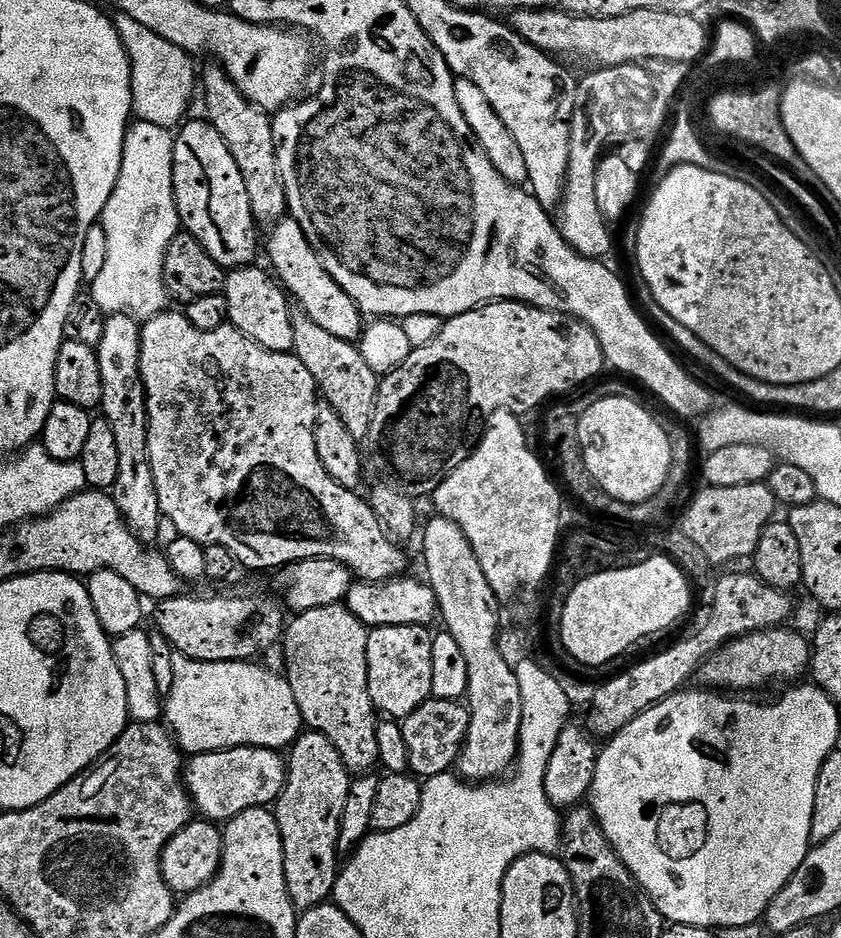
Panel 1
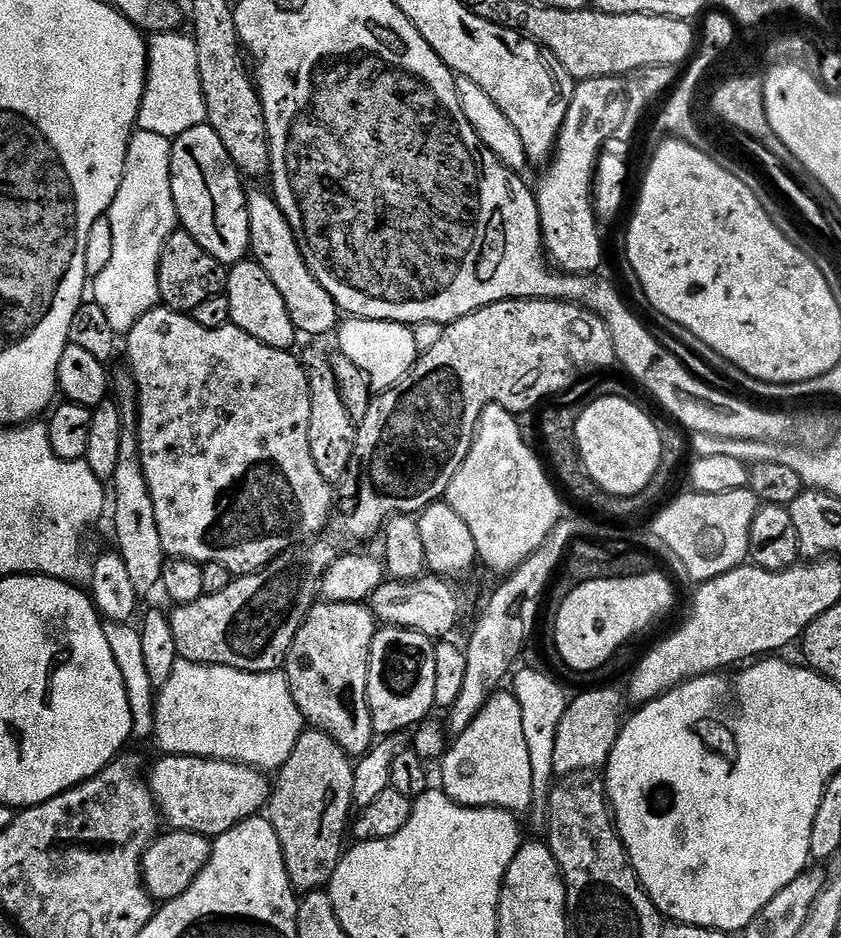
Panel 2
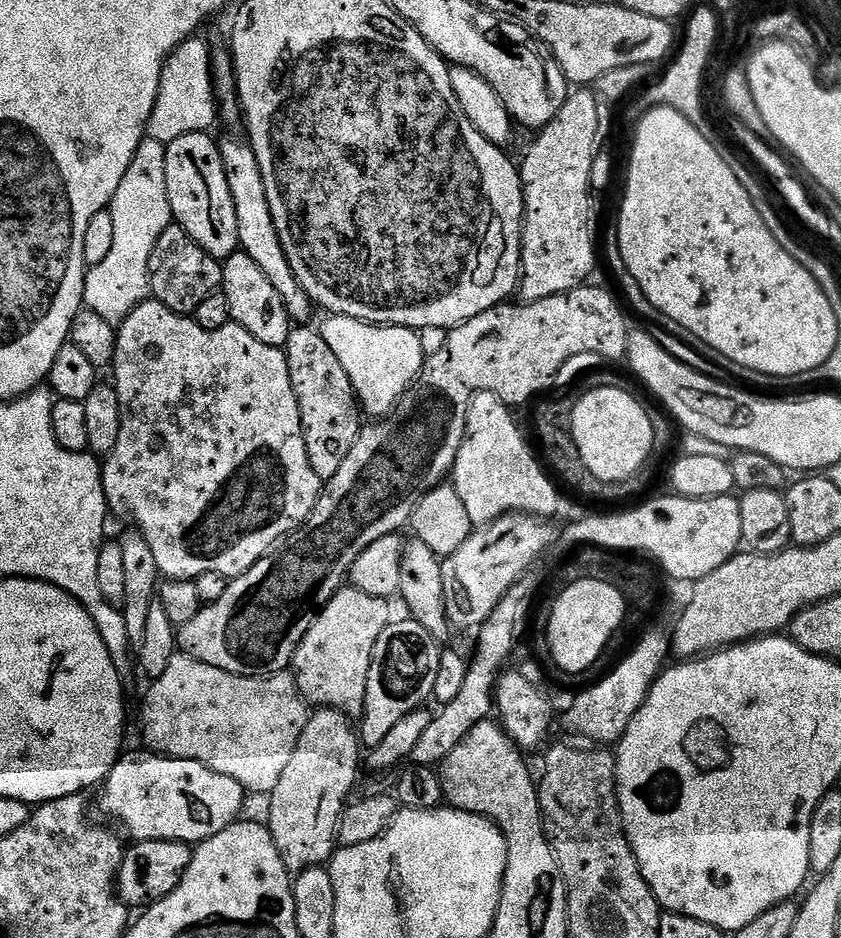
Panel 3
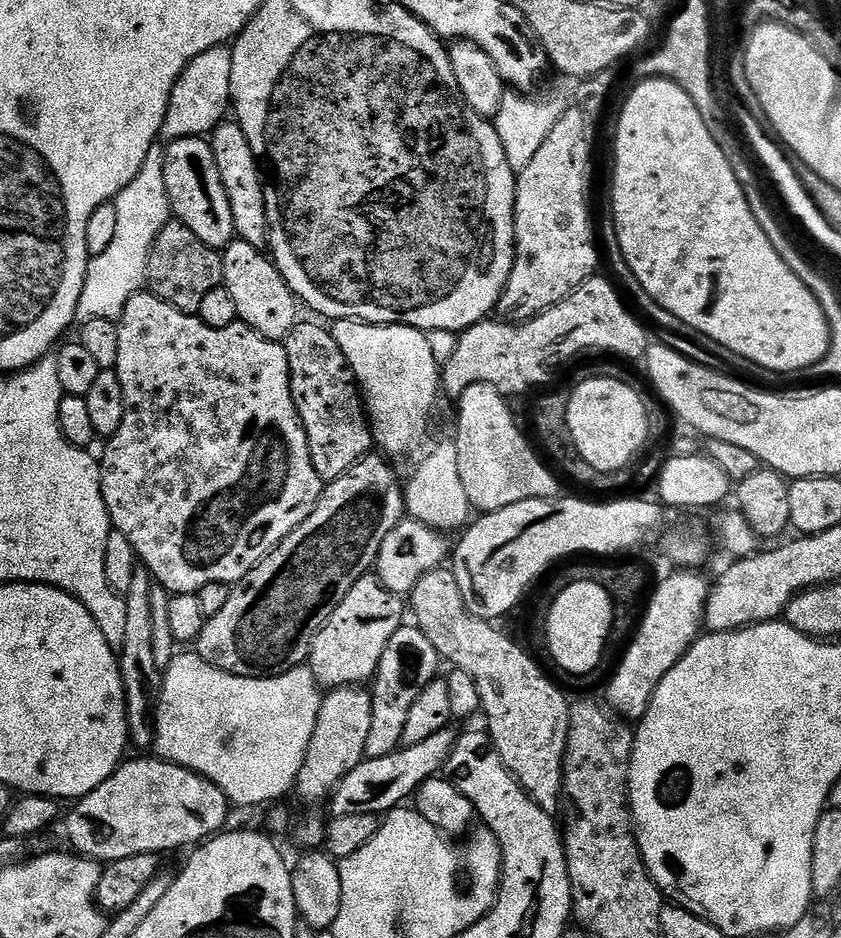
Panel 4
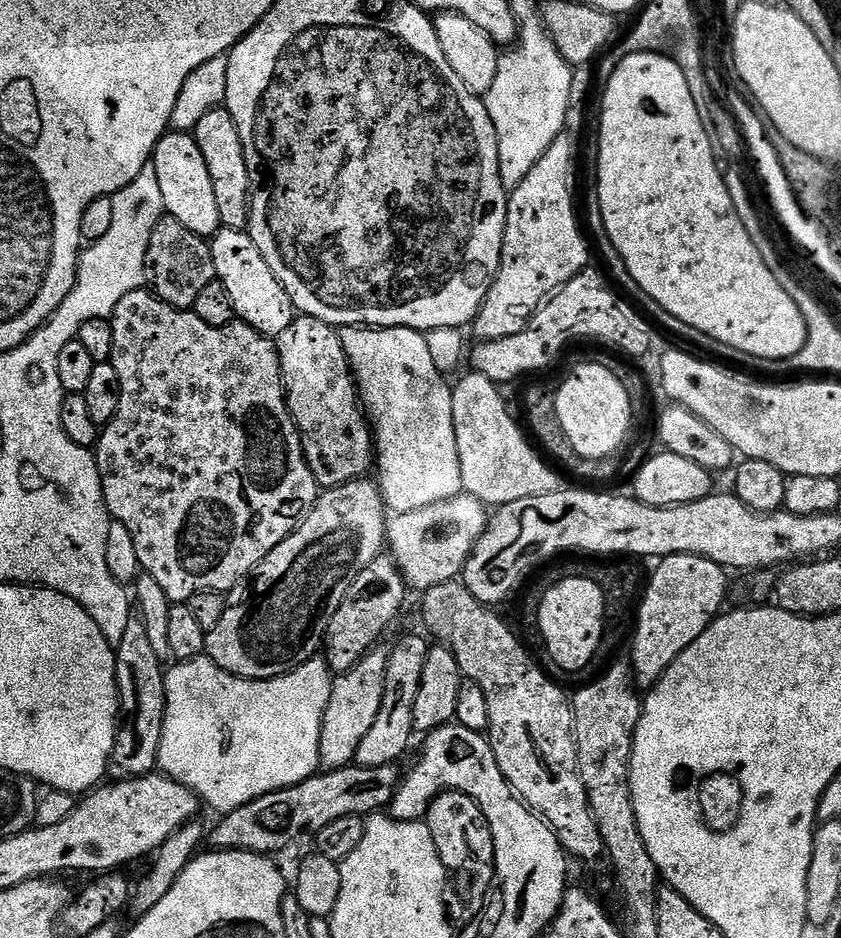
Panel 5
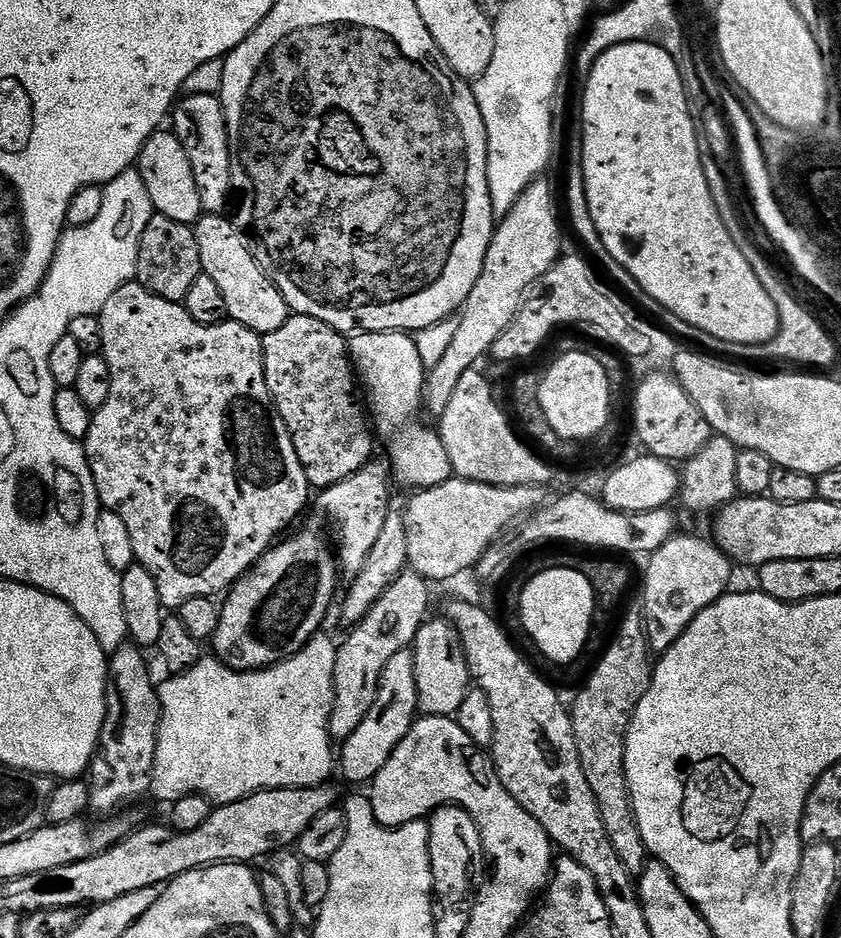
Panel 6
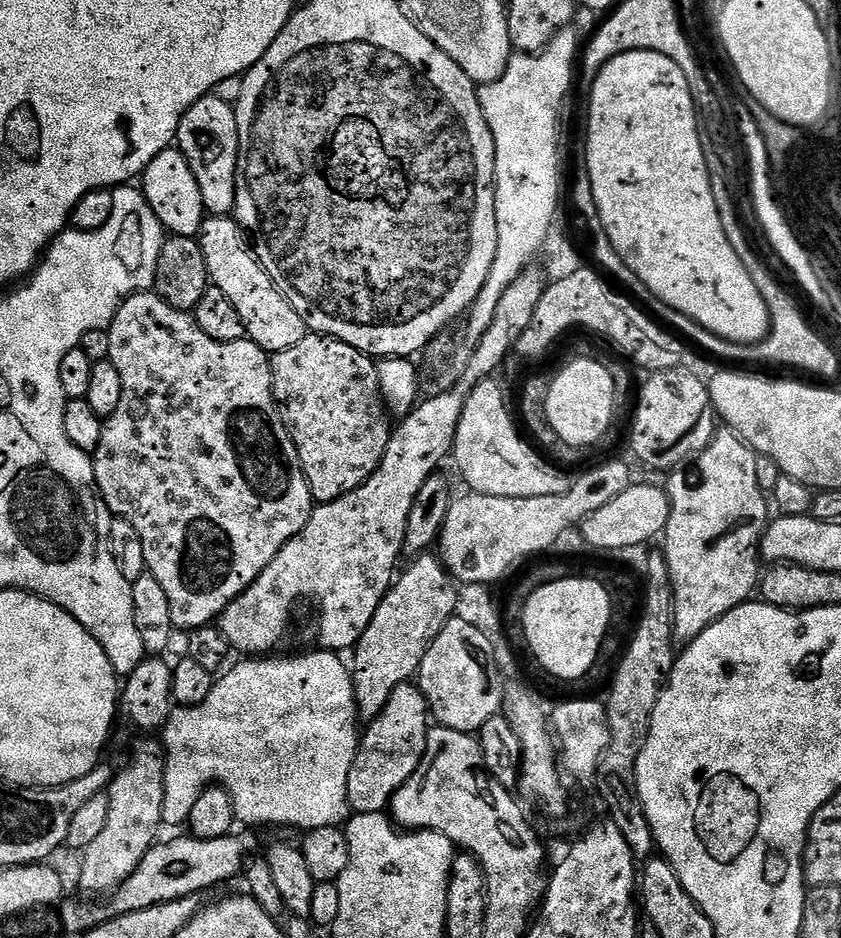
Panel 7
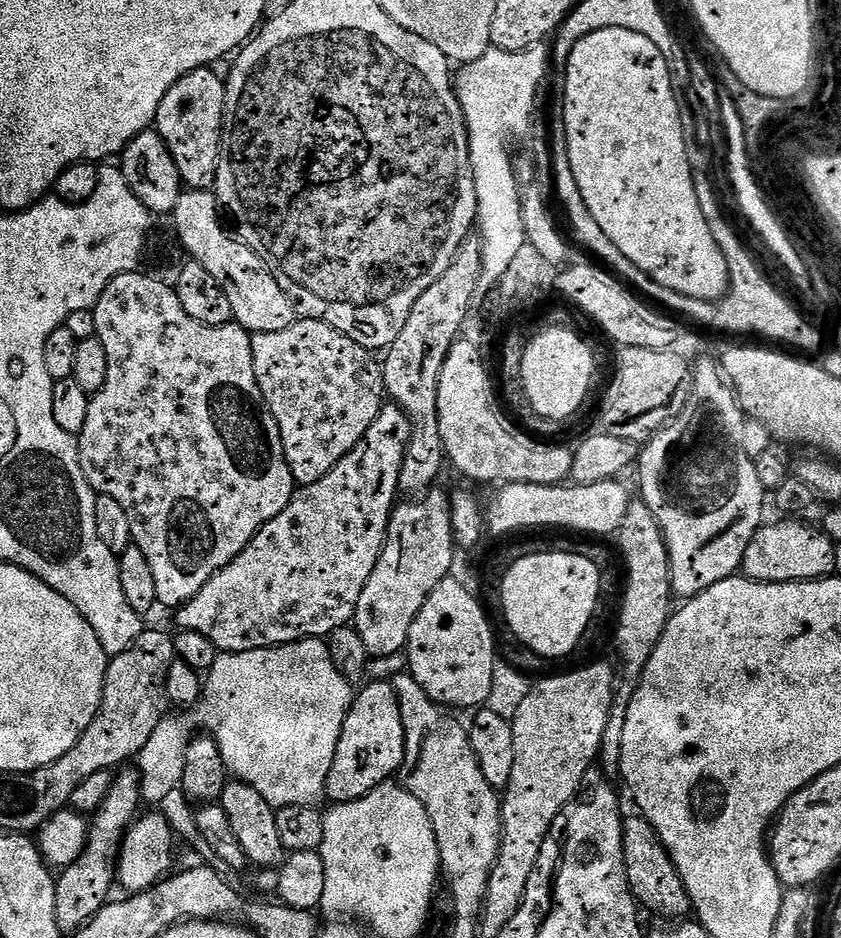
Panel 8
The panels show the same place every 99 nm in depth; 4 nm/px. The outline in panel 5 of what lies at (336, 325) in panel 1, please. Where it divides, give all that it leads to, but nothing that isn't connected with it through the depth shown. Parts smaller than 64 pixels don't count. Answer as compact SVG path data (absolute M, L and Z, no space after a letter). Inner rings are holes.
M221 106L210 110L210 114L206 114L202 122L198 122L194 135L202 150L202 158L206 158L206 170L210 170L210 182L214 182L214 198L218 198L221 225L226 228L247 229L252 183L246 166L242 138L227 107Z

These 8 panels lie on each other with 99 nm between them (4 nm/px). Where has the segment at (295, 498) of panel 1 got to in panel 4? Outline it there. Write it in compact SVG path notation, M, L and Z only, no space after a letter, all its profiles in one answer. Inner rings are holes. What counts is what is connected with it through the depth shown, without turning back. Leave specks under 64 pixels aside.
M141 290L136 295L131 296L126 302L126 306L121 310L116 324L118 332L118 358L116 359L115 373L118 382L122 386L122 398L124 399L124 413L122 414L122 424L118 426L118 430L113 436L107 437L104 448L104 457L99 457L100 466L100 489L102 490L102 498L106 502L106 510L108 517L112 520L112 527L115 531L126 534L126 542L130 542L130 546L134 546L139 563L147 568L153 581L166 589L169 594L180 593L182 595L190 595L199 592L202 586L206 586L210 582L218 582L229 586L235 585L236 581L241 580L243 576L251 568L257 564L262 557L268 555L277 544L281 544L286 537L291 534L300 523L308 517L314 510L314 506L320 500L321 494L326 487L325 481L321 480L320 475L314 470L314 466L310 462L310 450L308 449L308 439L306 438L306 430L300 425L300 415L292 401L292 391L290 390L290 374L288 373L288 355L284 349L283 343L268 340L262 334L258 334L253 328L248 327L243 322L237 322L226 326L225 328L211 328L206 326L200 320L199 315L179 312L174 306L170 306L166 302L162 302L158 297L152 295L147 290Z

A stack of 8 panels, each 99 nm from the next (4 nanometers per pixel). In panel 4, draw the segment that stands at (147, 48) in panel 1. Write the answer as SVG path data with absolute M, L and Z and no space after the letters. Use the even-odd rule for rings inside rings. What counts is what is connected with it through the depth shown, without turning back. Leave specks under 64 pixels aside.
M228 46L211 48L184 67L184 73L176 79L174 90L166 110L166 118L160 127L160 136L165 141L204 138L217 124L225 119L224 111L229 111L232 91L230 90L230 66L232 49Z

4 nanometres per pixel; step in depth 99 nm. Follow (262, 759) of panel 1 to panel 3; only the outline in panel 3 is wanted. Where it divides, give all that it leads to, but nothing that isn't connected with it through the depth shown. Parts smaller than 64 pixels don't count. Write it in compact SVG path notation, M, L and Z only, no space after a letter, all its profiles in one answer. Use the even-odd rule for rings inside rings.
M143 751L121 755L99 789L101 810L117 820L133 841L169 840L195 846L235 824L243 813L246 793L234 778L226 778L202 762Z

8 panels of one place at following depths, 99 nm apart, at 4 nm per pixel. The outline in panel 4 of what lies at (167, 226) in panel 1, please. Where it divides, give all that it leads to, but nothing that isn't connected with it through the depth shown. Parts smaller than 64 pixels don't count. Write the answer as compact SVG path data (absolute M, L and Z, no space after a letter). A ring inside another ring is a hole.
M159 147L150 150L148 160L142 162L142 170L138 170L136 177L117 194L114 203L117 213L114 238L104 252L93 255L88 262L78 307L79 315L84 318L93 316L115 321L128 299L145 287L150 246L170 219L170 201L164 182L164 153Z

